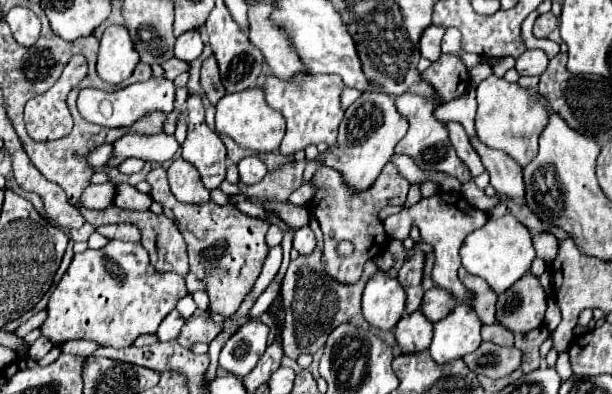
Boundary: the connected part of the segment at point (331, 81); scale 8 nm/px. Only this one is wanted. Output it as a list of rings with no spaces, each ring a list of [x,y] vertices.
[[[273,74],[267,76],[265,94],[269,106],[283,112],[287,120],[287,134],[279,146],[281,154],[295,154],[309,144],[327,142],[329,146],[337,140],[337,126],[343,118],[343,110],[339,106],[339,96],[343,92],[343,82],[335,74],[317,74],[317,76],[299,76],[295,82],[283,82]]]

